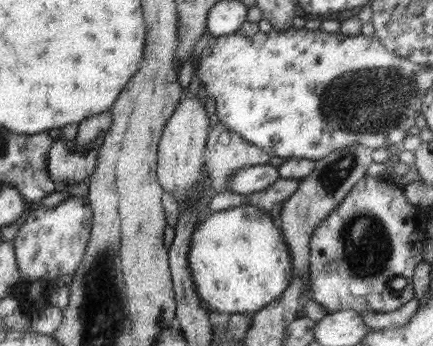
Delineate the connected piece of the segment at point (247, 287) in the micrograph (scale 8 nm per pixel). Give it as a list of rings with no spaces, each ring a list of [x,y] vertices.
[[[242,204],[210,212],[192,234],[189,268],[203,304],[220,315],[253,314],[279,299],[292,283],[292,253],[275,214]]]

